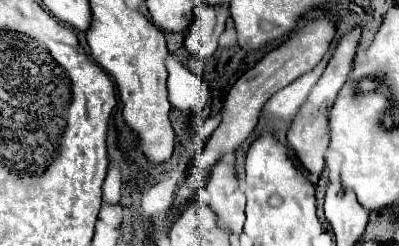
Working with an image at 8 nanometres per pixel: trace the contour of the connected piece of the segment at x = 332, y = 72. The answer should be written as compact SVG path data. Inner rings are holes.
M354 27L350 33L346 33L344 37L340 37L340 41L336 43L334 47L334 53L332 53L332 59L328 61L322 77L318 79L318 83L312 87L306 103L300 107L298 115L294 117L294 123L288 131L288 143L294 147L300 163L310 171L310 173L322 173L324 169L324 149L326 149L326 121L328 121L328 115L330 115L330 105L334 105L344 81L348 79L348 73L352 71L352 63L354 63L354 57L356 57L356 49L358 49L358 43L360 43L360 35L362 35L362 29L360 27Z

